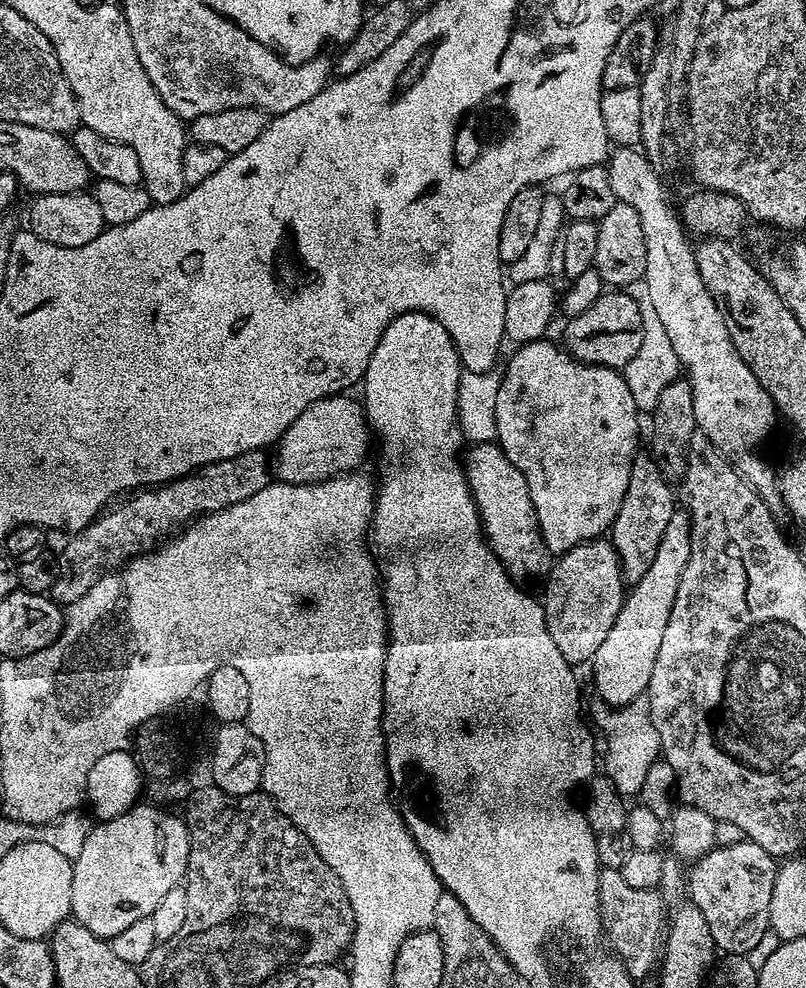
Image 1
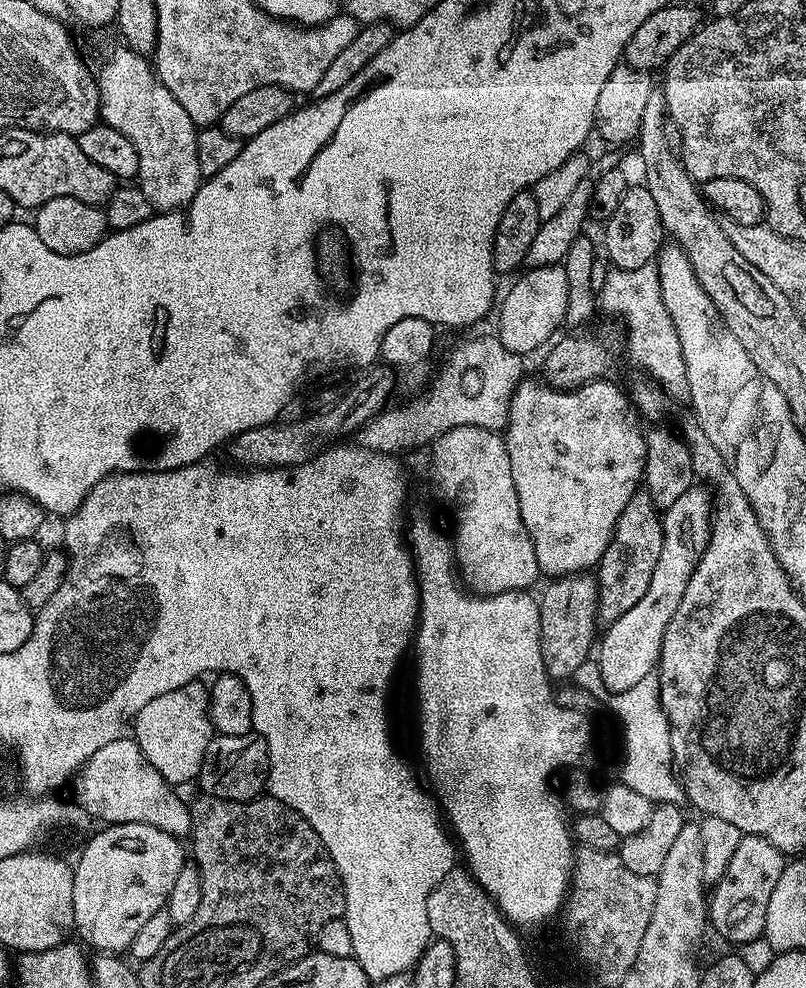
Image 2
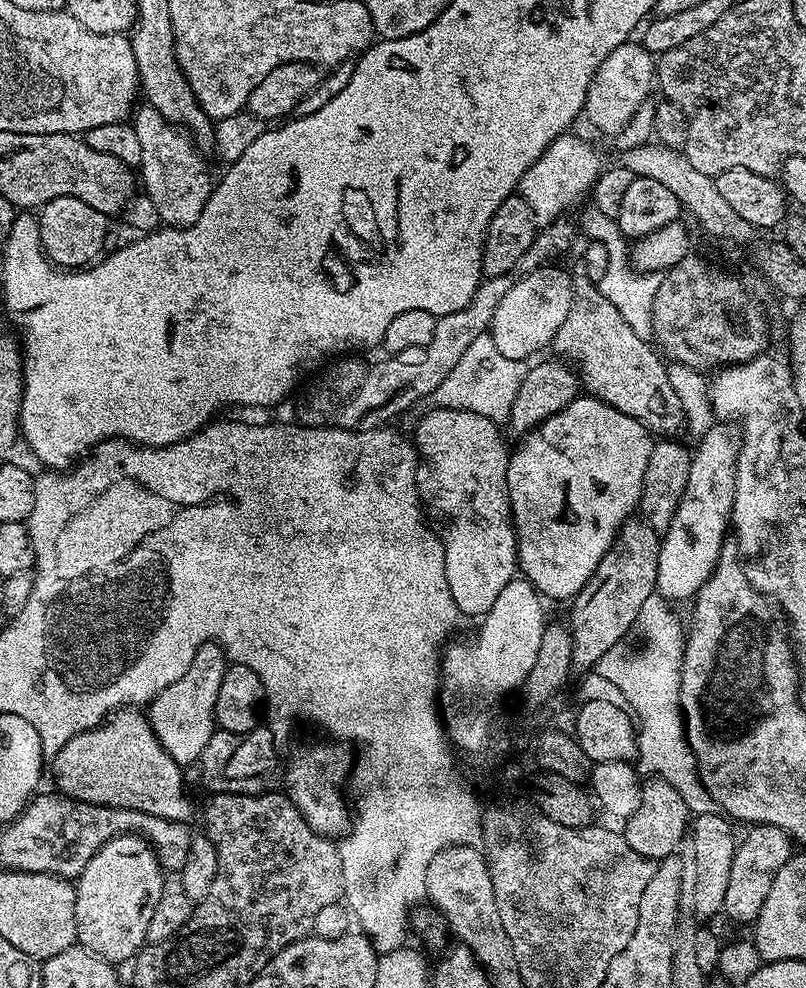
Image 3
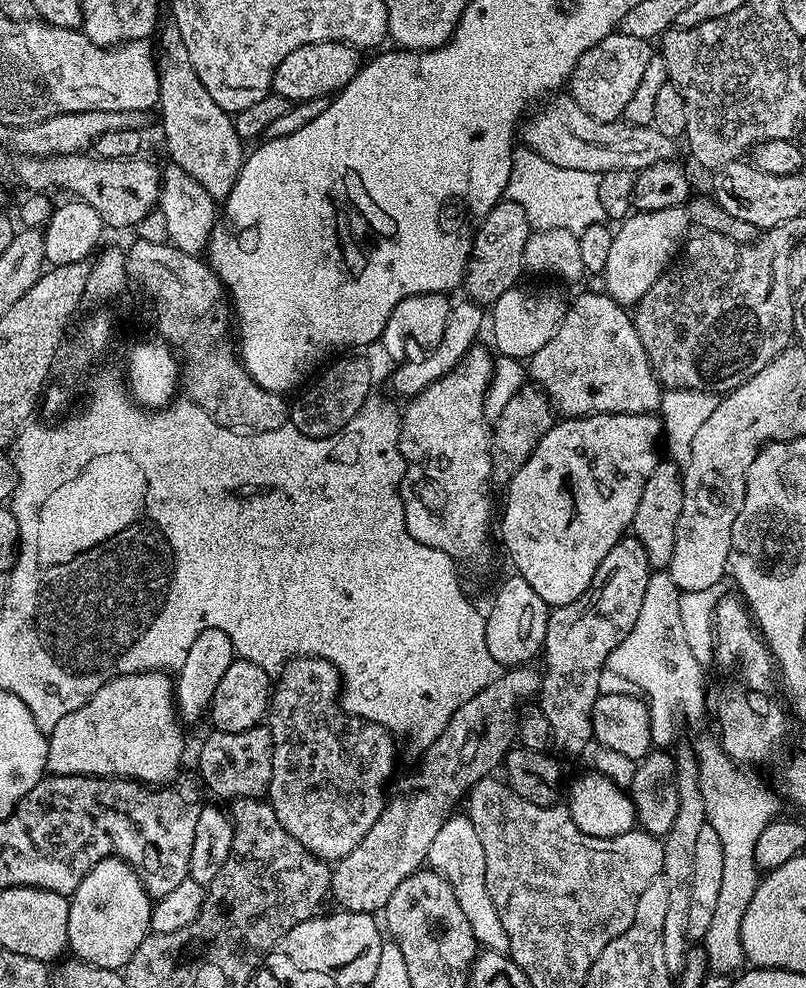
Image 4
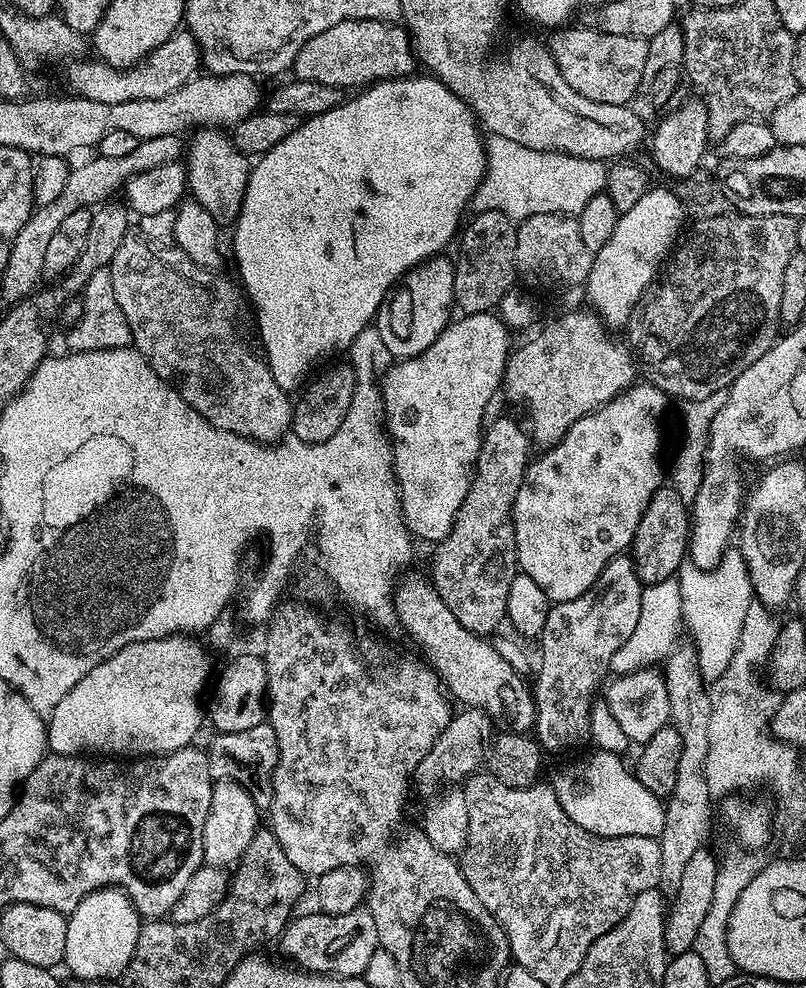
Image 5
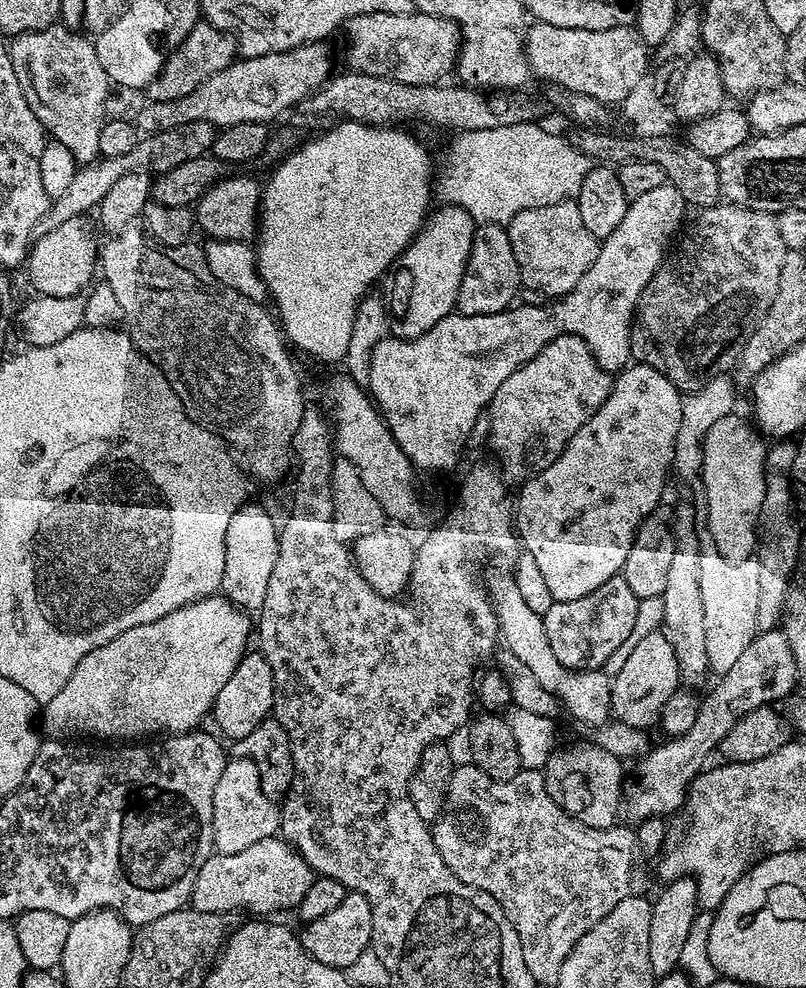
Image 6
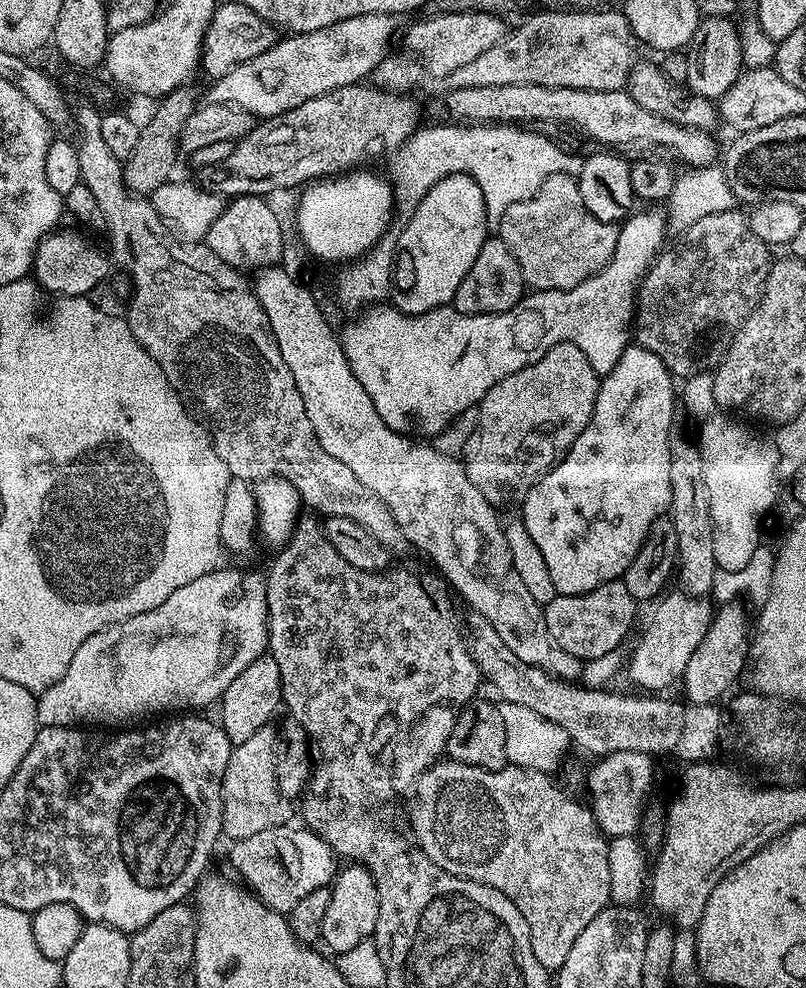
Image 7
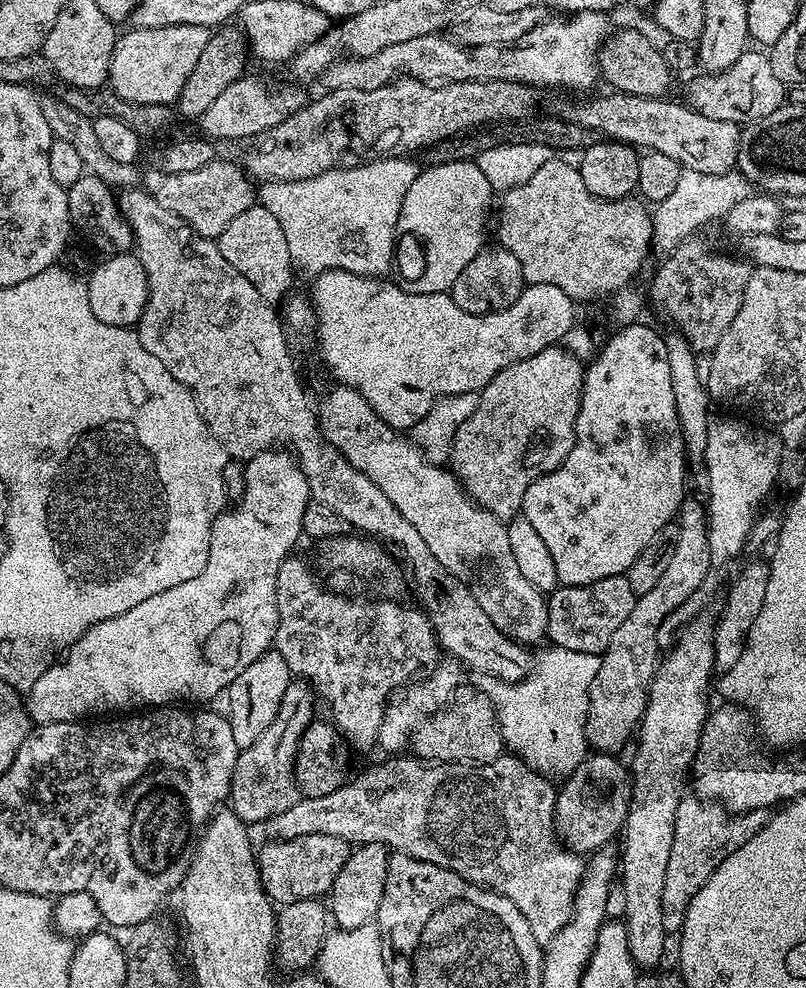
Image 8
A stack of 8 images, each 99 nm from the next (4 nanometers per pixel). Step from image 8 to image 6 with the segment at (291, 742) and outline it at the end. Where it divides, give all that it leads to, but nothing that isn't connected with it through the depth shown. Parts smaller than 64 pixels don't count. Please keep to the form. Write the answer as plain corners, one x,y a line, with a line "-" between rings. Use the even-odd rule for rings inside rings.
236,756
224,765
218,786
214,786
214,818
212,819
212,847
219,855
238,854
262,838
280,832
280,809
277,801
262,794
258,766
246,756

